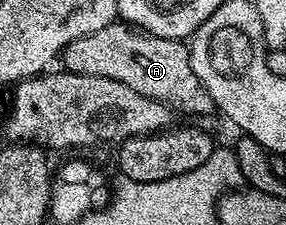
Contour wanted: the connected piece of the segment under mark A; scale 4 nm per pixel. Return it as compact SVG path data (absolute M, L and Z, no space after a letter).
M123 20L106 24L106 28L98 28L98 32L90 32L90 36L66 44L62 51L63 62L67 73L118 80L118 84L126 84L126 88L134 88L134 92L142 92L142 96L166 104L173 112L208 114L214 110L202 80L198 80L190 64L190 49L181 39L146 34Z

